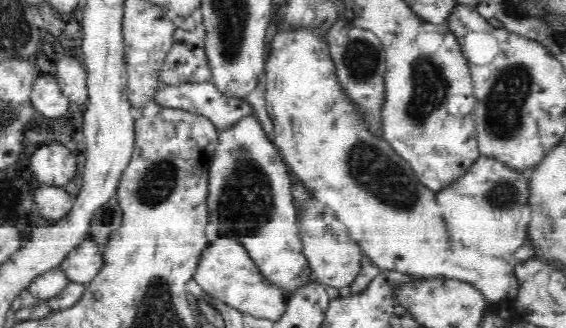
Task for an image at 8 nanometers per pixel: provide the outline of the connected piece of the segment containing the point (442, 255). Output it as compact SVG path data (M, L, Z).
M281 30L275 36L273 43L268 47L268 52L268 59L264 65L268 89L266 91L266 110L269 112L276 129L273 142L277 146L283 161L289 166L295 182L301 183L311 196L318 199L321 203L332 207L337 212L339 219L347 226L349 236L357 241L364 256L371 258L373 263L382 271L399 271L403 274L421 276L423 279L455 279L457 282L463 282L475 288L479 294L486 295L488 297L488 304L492 308L495 308L496 302L500 300L516 298L519 282L515 274L515 262L501 258L485 257L481 253L475 255L473 247L465 247L465 245L451 240L447 231L447 225L445 225L443 216L439 213L439 202L436 193L429 191L415 178L411 166L407 165L407 162L403 161L403 158L399 157L395 151L391 151L391 147L387 147L387 142L382 137L375 138L375 136L367 133L367 130L363 130L363 122L359 122L359 118L355 117L351 102L345 100L343 95L339 93L339 82L336 78L335 66L333 66L333 62L329 58L326 43L320 42L320 39L316 39L316 35L309 35L309 33L283 33L283 30Z

